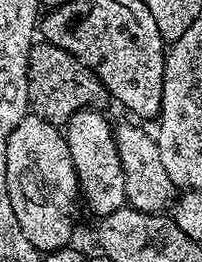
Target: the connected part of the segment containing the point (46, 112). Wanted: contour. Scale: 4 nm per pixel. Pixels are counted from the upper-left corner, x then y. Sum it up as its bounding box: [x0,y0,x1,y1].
[28,41,108,129]

